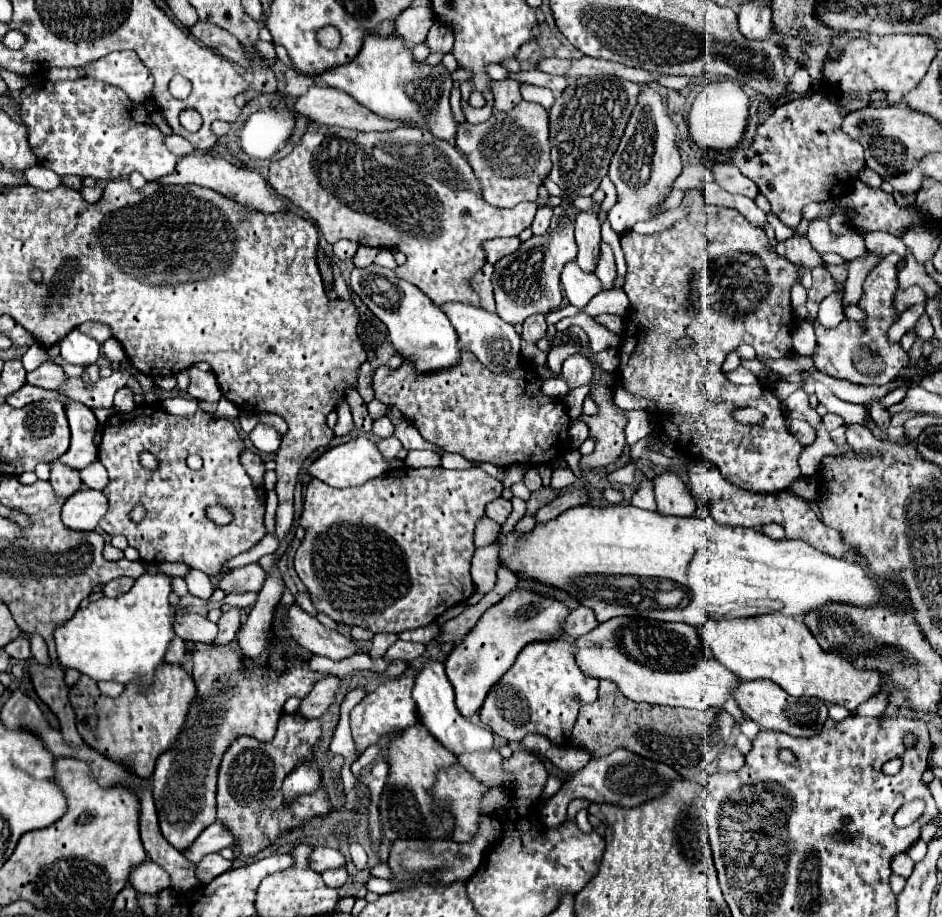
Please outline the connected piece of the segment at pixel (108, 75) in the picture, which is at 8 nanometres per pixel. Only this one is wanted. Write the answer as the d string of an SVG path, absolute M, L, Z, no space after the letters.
M135 51L109 53L107 57L89 63L87 67L89 67L87 77L123 89L135 103L143 103L151 97L153 89L151 71L139 61Z

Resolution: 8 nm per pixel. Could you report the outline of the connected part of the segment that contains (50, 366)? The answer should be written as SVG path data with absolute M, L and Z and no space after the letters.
M47 361L39 369L27 373L25 381L29 385L37 385L43 389L57 389L59 385L65 383L65 371L59 365L55 365L53 361Z

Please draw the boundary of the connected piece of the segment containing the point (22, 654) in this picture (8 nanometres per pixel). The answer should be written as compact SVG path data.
M15 639L11 641L7 647L5 647L5 653L13 659L19 659L19 661L25 661L31 657L31 647L27 643L27 639Z

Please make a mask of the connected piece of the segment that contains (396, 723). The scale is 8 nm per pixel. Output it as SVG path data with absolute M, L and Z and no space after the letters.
M407 667L397 679L385 681L373 693L365 695L363 701L351 711L351 731L359 753L363 753L369 745L379 741L383 735L403 731L419 721L415 701L411 699L411 689L413 689L413 669Z

